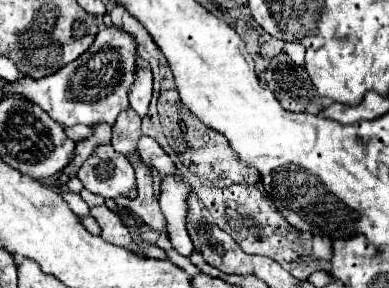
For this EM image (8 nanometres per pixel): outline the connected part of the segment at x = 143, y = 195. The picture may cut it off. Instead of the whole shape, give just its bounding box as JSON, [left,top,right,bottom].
[114,159,167,233]

